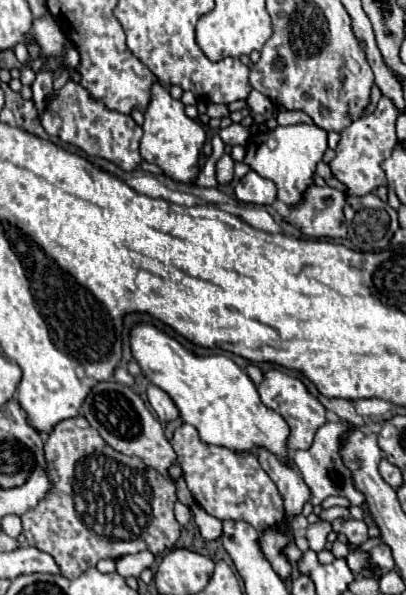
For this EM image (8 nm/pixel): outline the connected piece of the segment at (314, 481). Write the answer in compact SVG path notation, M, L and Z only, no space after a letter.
M340 421L340 423L326 423L324 427L318 429L316 437L314 437L314 443L310 449L306 451L296 451L292 461L294 465L298 467L298 471L302 473L306 485L310 487L312 491L312 497L310 497L310 503L312 505L320 505L326 497L330 495L338 495L338 497L346 497L352 505L362 505L364 503L364 495L360 491L356 491L354 483L352 483L352 473L350 469L344 465L342 457L340 457L340 445L342 445L342 435L348 431L348 423Z

